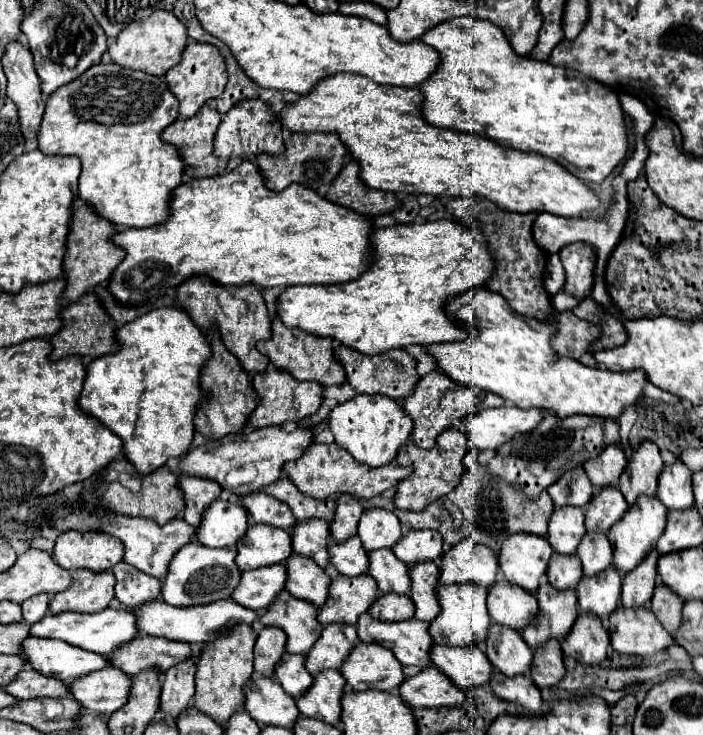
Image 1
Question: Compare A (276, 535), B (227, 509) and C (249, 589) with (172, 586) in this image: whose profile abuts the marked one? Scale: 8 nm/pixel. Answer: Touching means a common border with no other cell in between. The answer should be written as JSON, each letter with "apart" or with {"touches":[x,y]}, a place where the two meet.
{"A":{"touches":[235,560]},"B":{"touches":[212,547]},"C":{"touches":[237,585]}}

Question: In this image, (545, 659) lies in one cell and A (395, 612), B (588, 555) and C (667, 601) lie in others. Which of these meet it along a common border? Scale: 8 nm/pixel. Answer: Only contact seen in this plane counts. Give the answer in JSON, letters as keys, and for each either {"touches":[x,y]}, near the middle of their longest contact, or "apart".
{"A":"apart","B":"apart","C":"apart"}

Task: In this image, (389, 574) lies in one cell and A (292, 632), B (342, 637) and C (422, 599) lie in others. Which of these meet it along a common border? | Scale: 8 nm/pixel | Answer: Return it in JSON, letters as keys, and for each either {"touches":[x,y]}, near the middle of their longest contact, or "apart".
{"A":"apart","B":"apart","C":{"touches":[410,580]}}

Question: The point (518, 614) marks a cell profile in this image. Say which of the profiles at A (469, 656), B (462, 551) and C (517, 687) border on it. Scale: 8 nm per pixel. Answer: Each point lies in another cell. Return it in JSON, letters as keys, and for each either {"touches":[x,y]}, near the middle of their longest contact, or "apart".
{"A":"apart","B":{"touches":[493,584]},"C":"apart"}

